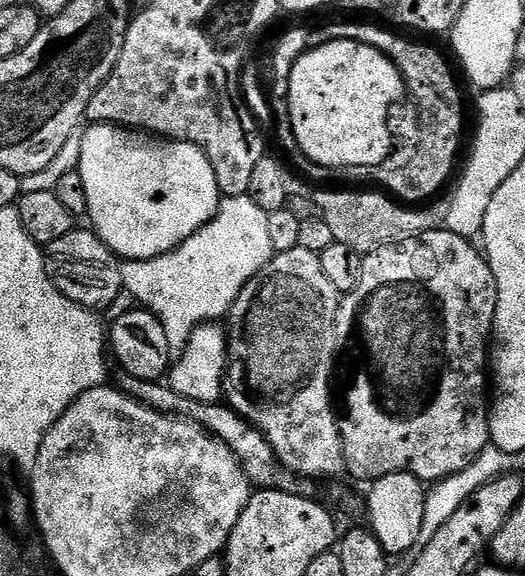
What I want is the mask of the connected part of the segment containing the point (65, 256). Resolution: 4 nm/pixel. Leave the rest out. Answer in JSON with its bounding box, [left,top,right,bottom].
[44,228,124,312]

